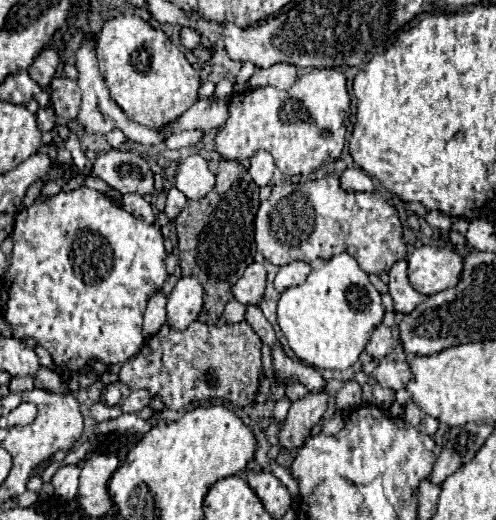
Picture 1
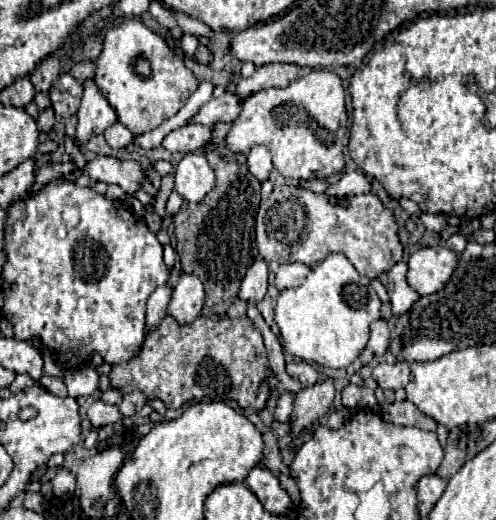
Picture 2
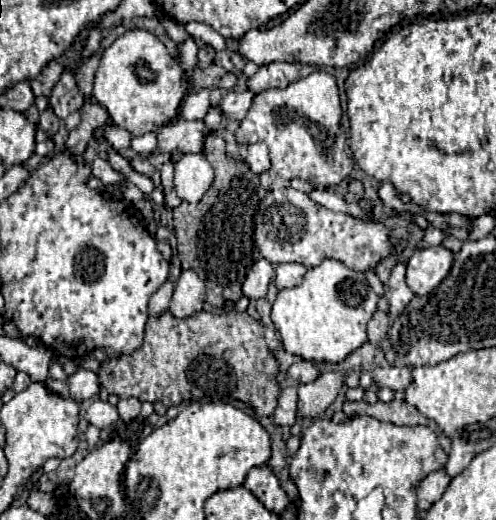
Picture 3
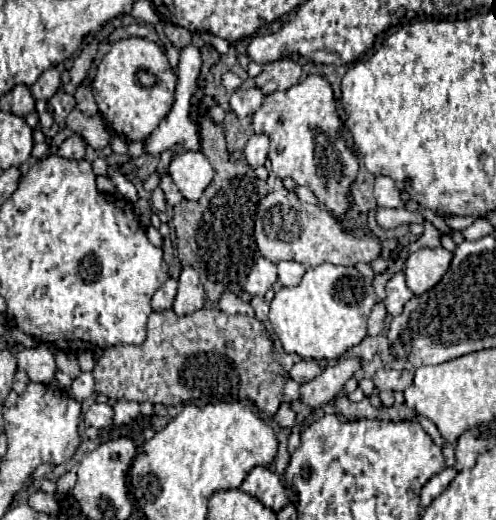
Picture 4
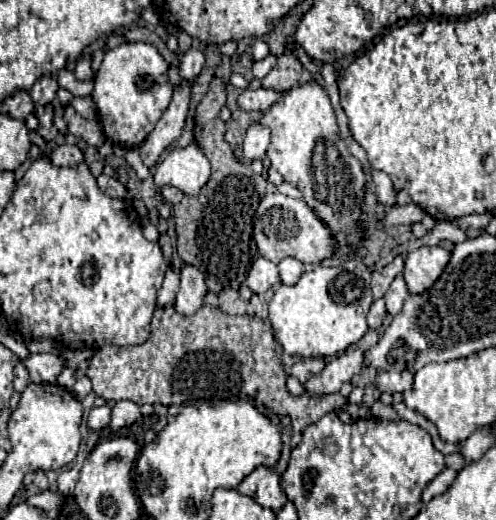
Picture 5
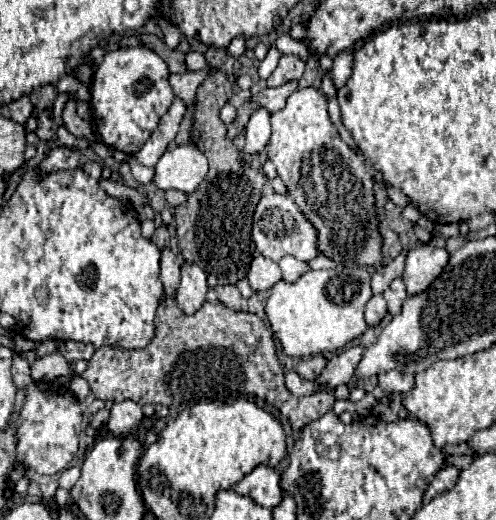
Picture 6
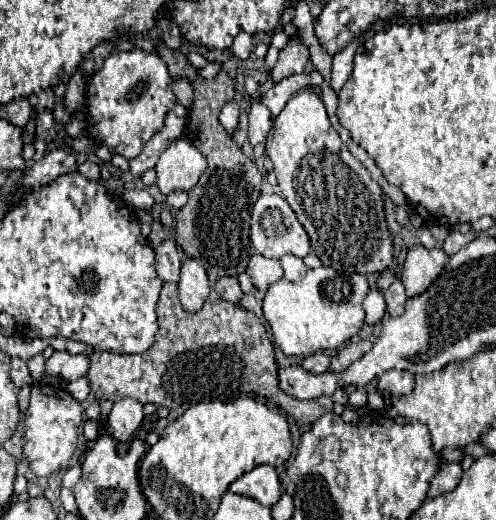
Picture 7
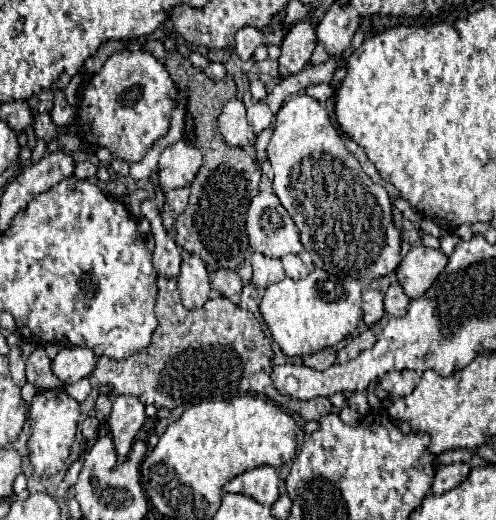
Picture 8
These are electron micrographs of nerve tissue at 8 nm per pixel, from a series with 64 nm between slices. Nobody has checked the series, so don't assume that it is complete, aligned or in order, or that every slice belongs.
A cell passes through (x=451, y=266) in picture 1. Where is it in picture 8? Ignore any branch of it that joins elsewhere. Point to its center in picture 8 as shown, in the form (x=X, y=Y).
(x=421, y=268)

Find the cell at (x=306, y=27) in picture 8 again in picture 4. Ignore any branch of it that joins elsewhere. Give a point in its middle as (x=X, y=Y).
(x=277, y=76)

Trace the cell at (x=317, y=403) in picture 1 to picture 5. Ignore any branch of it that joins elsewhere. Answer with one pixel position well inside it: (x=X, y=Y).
(x=340, y=371)

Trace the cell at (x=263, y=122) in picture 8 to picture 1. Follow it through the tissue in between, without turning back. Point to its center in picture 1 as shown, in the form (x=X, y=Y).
(x=262, y=166)

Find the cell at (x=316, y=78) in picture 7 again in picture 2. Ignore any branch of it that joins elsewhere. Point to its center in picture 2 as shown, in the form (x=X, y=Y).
(x=224, y=110)

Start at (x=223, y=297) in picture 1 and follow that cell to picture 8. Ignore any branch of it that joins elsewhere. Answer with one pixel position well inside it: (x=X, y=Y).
(x=214, y=226)

